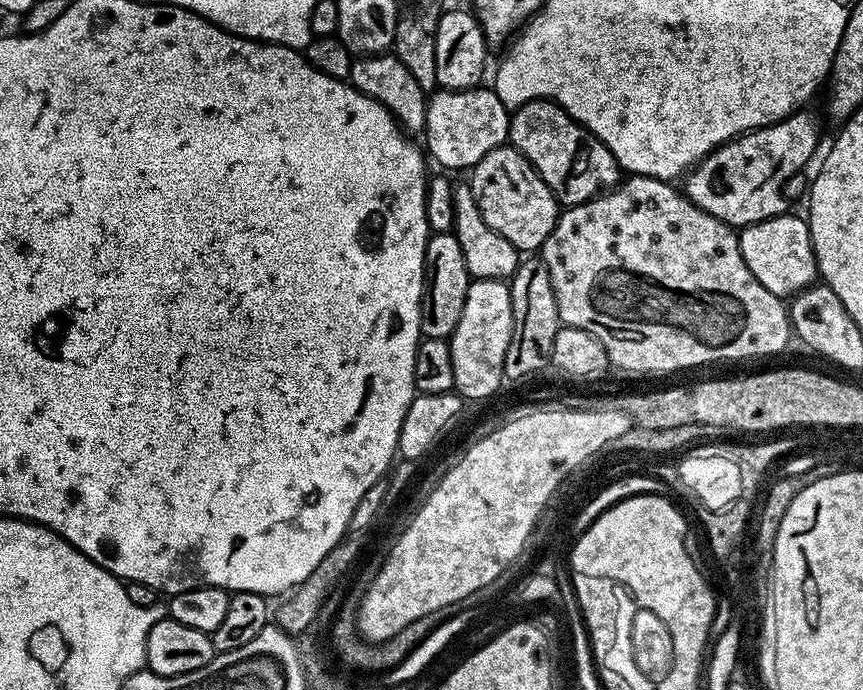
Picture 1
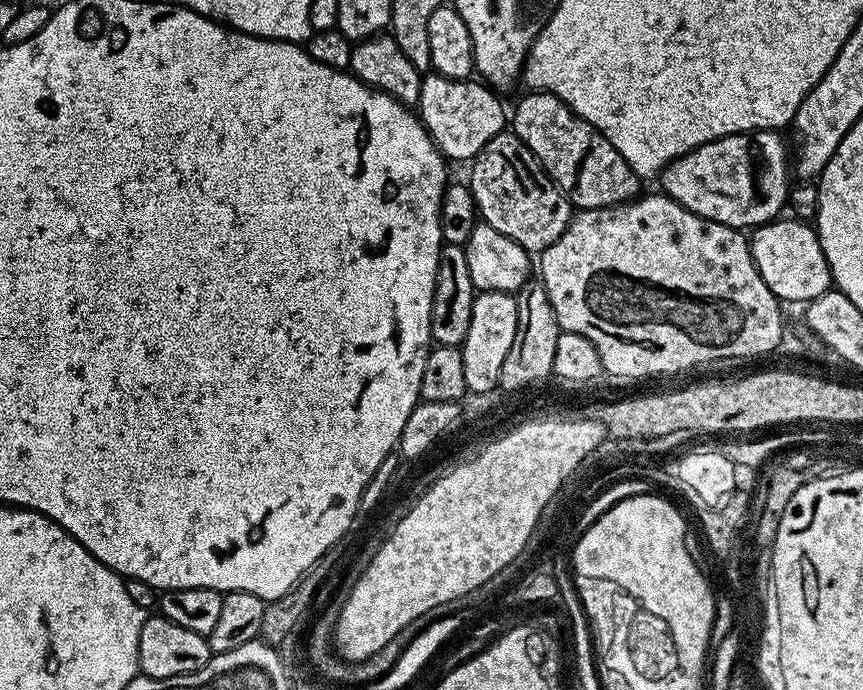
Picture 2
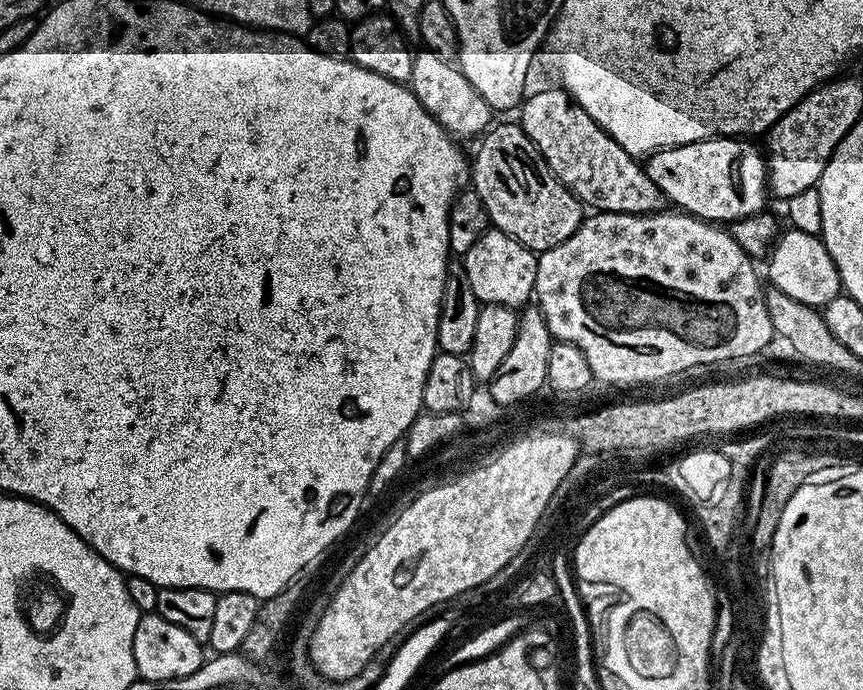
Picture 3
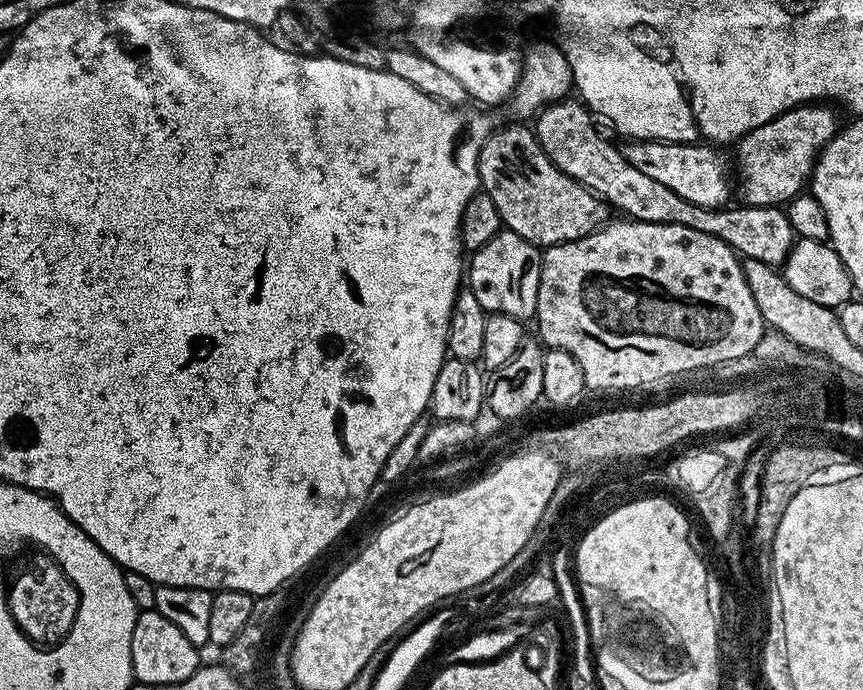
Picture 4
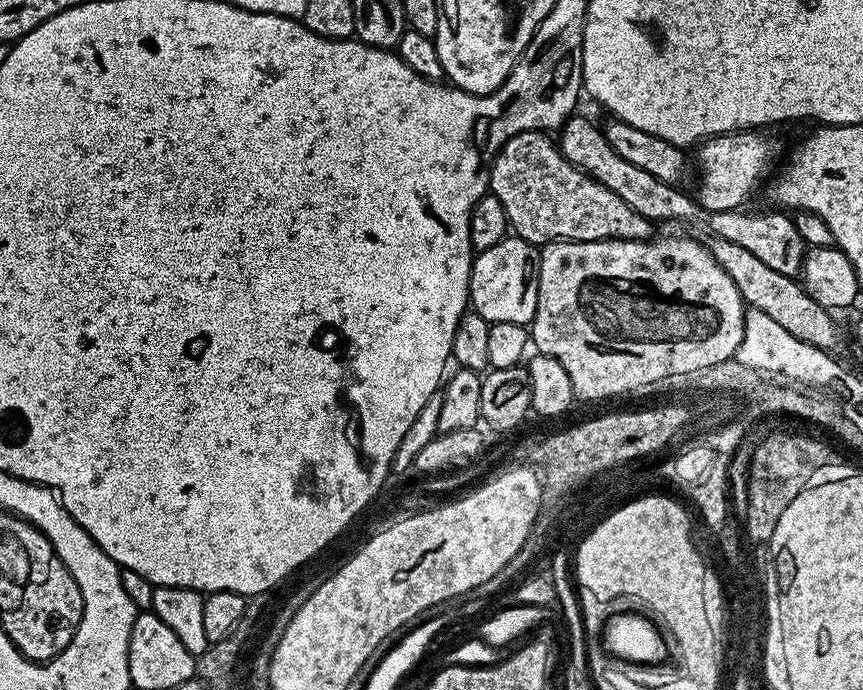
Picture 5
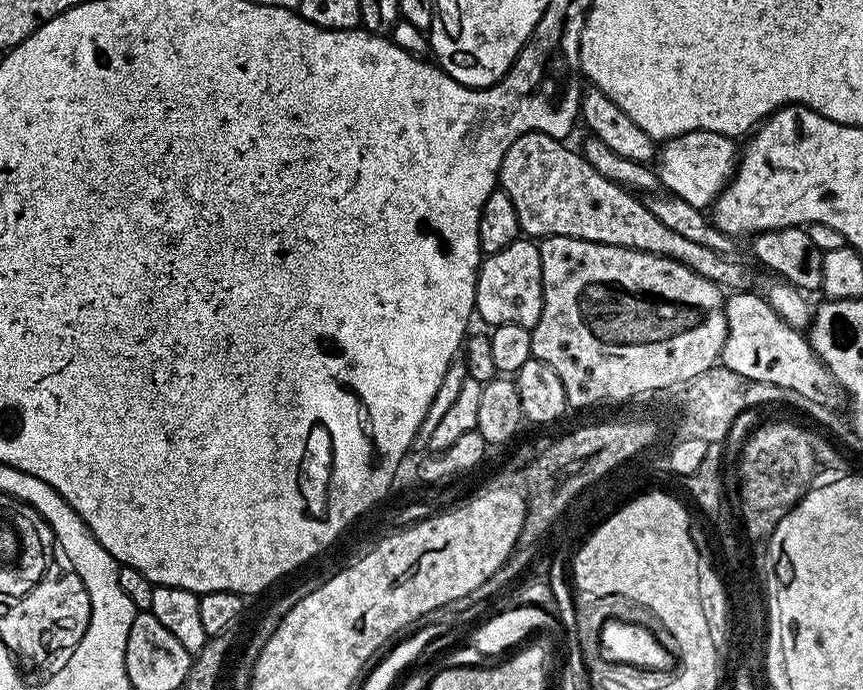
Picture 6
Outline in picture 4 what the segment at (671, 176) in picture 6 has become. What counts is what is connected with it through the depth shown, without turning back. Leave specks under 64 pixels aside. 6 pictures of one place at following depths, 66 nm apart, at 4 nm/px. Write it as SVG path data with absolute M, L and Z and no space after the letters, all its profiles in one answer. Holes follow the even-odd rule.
M813 102L811 104L802 104L798 108L789 108L788 111L783 112L778 118L774 118L770 122L766 122L762 126L758 126L752 132L748 132L741 136L739 140L735 141L734 149L736 148L736 160L734 156L734 164L740 167L740 176L738 172L738 192L744 195L743 203L748 206L784 206L789 200L793 200L795 196L801 195L805 191L806 185L812 179L812 170L816 167L816 160L823 152L824 147L836 136L838 131L838 123L836 124L835 107L829 106L824 102Z

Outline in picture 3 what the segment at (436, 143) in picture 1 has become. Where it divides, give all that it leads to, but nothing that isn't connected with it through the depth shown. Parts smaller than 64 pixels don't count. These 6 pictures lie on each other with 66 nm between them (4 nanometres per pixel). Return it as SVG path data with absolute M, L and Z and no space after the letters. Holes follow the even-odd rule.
M427 50L417 51L412 58L408 84L418 102L422 102L426 111L457 141L465 142L471 136L479 137L493 123L494 113L486 98L482 98L482 94L470 86L470 78L466 78L466 74L462 74L455 63L443 56Z

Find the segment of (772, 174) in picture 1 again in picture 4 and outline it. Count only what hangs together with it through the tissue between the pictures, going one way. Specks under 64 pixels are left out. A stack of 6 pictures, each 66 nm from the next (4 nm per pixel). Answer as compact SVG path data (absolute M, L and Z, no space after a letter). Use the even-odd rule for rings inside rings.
M632 140L625 144L628 145L623 145L622 151L630 166L662 182L662 186L674 190L678 198L686 198L686 202L703 208L722 208L729 203L728 195L734 192L734 176L728 173L729 157L727 160L719 147L708 142L679 140Z

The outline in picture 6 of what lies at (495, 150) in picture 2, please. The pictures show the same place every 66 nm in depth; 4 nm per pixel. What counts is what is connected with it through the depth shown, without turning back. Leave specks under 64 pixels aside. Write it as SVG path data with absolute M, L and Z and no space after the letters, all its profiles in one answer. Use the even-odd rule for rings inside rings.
M527 132L512 143L510 150L506 150L502 158L498 184L506 194L510 194L510 202L514 202L514 211L518 214L520 231L525 237L569 236L599 244L622 246L682 262L702 278L714 282L721 290L748 290L753 287L752 272L742 261L734 260L731 255L724 255L709 246L682 238L677 231L664 226L650 212L647 203L639 195L623 188L621 184L610 182L610 178L602 178L602 174L598 174L598 170L594 170L594 166L590 166L590 162L586 162L586 158L577 149L575 152L574 149L567 148L568 146L565 141L555 140L553 136L541 132Z

